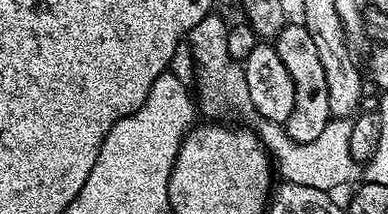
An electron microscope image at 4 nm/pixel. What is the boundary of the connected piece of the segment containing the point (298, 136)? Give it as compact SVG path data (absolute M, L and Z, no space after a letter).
M288 22L274 39L278 58L286 65L290 78L294 81L294 114L283 124L285 132L294 142L314 142L322 130L326 130L328 121L333 119L330 110L330 90L326 90L326 70L310 38L310 30L303 23Z

